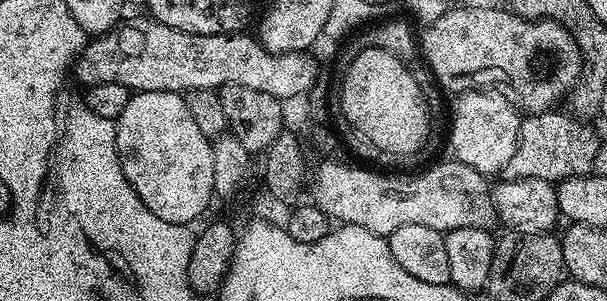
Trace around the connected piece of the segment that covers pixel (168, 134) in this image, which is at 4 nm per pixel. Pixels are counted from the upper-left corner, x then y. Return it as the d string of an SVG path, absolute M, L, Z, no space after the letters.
M139 91L130 94L127 105L121 110L121 114L117 116L115 122L117 124L117 152L121 158L121 168L127 181L135 189L139 201L143 201L143 205L147 205L147 209L151 209L151 213L155 213L155 217L163 217L163 221L193 225L193 222L208 209L209 202L215 199L213 190L215 157L213 156L214 144L207 137L203 137L199 125L195 125L194 119L191 118L191 109L187 109L185 104L185 95L176 91Z

